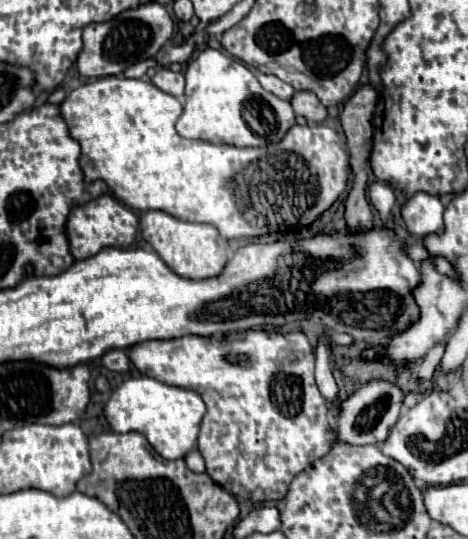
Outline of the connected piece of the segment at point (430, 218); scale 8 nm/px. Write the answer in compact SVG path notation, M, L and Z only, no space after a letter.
M415 193L401 207L401 217L413 237L443 231L443 203L429 193Z

